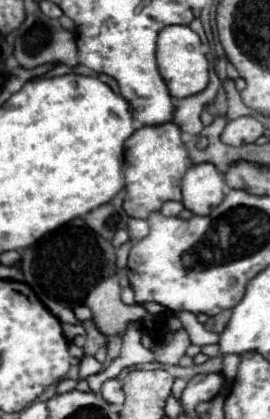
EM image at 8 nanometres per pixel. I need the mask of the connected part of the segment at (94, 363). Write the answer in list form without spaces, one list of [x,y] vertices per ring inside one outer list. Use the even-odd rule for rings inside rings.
[[[84,358],[80,362],[80,378],[88,378],[90,374],[96,374],[102,370],[102,364],[96,358]]]

